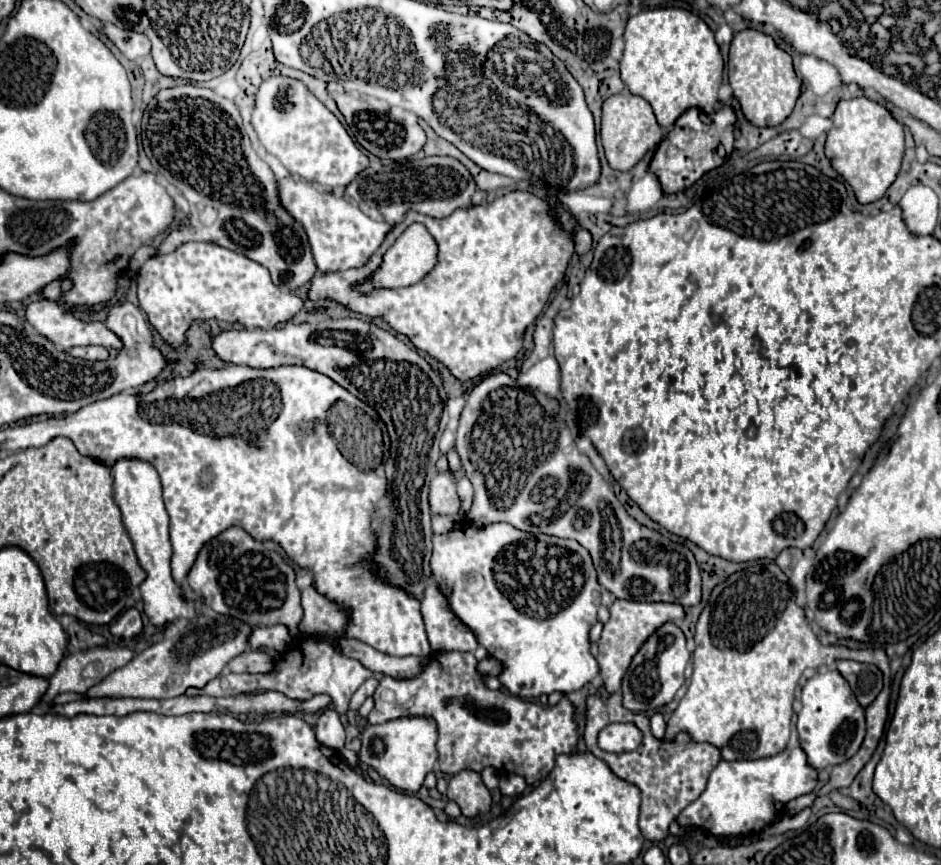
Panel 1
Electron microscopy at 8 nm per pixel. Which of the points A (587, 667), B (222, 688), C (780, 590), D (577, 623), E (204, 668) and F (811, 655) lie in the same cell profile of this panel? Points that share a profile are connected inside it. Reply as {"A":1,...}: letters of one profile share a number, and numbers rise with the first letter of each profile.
{"A":1,"B":2,"C":3,"D":1,"E":4,"F":3}

